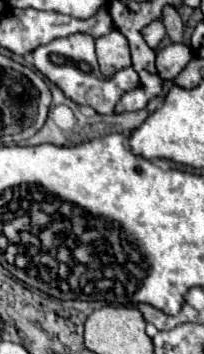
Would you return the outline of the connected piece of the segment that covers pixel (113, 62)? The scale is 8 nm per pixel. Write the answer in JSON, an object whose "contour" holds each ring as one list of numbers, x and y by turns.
{"contour":[[111,30,109,34,99,36,95,40,95,46,97,46,97,58,99,58,101,72,107,78,111,78,117,70,131,66,129,42,119,30]]}

